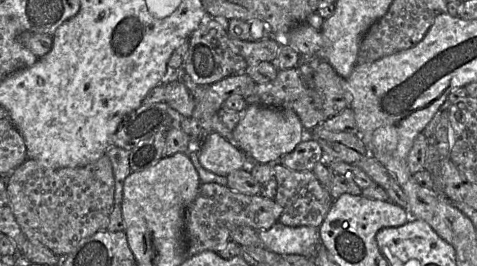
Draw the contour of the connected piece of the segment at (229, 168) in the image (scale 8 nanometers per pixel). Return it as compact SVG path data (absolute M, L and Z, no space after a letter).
M215 131L202 143L198 158L206 170L225 177L239 169L251 172L255 163L241 149Z

